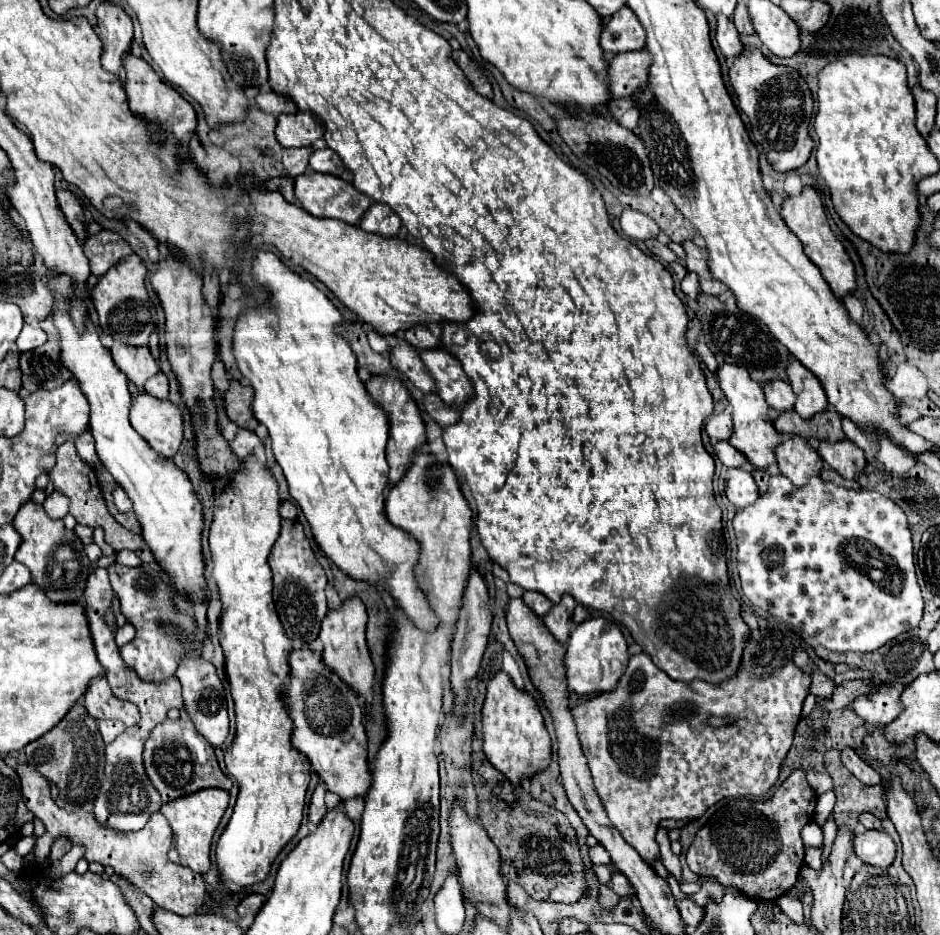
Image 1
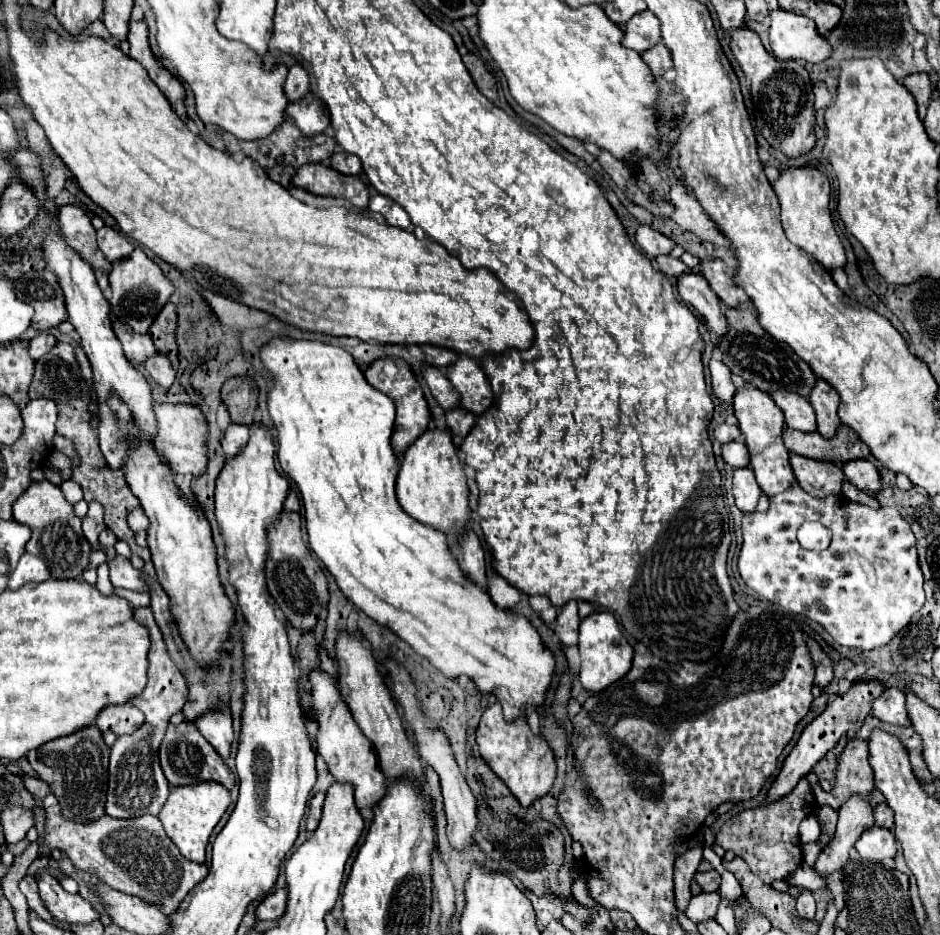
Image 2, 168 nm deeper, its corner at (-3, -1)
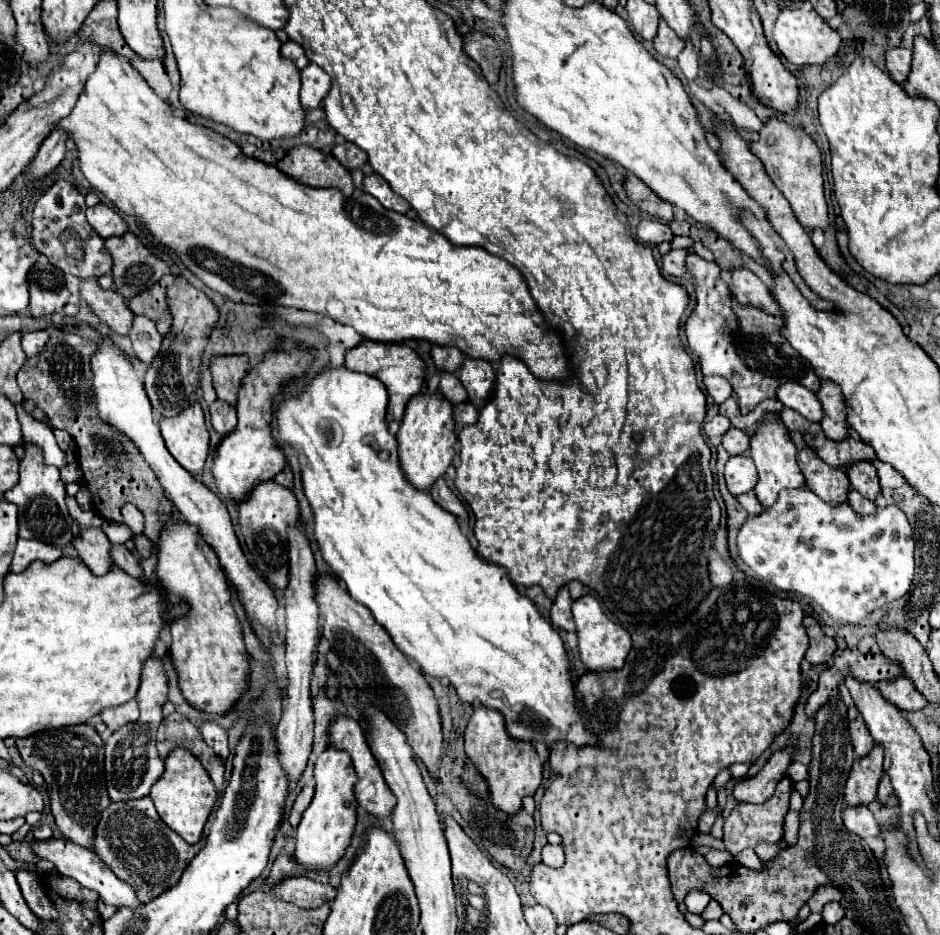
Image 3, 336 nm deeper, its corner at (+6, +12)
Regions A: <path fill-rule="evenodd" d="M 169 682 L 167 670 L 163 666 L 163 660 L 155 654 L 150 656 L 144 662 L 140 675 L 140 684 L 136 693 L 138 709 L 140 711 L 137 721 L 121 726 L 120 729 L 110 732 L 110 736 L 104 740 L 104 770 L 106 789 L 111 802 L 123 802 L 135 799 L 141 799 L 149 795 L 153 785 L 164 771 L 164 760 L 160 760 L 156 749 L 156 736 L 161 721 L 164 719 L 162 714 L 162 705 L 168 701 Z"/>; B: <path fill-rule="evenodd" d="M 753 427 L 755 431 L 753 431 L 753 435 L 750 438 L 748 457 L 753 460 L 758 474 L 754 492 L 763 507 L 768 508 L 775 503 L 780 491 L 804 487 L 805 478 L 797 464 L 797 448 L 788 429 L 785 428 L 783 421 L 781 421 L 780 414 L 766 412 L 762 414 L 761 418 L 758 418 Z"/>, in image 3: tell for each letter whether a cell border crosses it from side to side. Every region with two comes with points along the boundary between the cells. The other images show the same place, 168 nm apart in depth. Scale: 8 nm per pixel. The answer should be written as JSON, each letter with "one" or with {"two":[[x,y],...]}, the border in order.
{"A":"one","B":"one"}

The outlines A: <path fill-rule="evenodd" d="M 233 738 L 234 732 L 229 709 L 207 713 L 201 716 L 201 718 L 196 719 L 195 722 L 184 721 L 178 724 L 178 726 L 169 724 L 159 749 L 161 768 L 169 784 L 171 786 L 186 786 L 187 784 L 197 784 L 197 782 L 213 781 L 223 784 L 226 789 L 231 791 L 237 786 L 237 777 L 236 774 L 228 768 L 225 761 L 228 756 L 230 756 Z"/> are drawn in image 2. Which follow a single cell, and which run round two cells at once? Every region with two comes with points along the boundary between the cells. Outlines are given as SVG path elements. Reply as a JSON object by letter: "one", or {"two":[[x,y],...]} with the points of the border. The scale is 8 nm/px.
{"A":{"two":[[193,722],[199,733],[224,761]]}}

